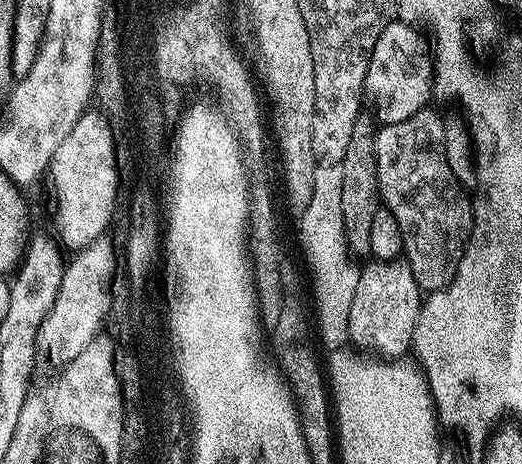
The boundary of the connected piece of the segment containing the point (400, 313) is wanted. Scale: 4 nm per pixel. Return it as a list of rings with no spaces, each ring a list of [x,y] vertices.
[[[371,260],[368,266],[359,271],[358,281],[355,282],[352,308],[349,310],[348,335],[350,341],[360,346],[358,349],[376,350],[376,355],[387,360],[395,360],[403,353],[412,349],[415,340],[415,325],[419,319],[421,305],[421,291],[413,280],[413,272],[403,260]]]

